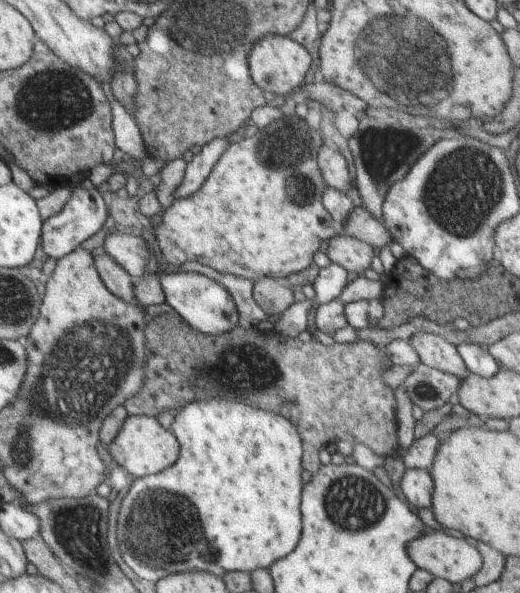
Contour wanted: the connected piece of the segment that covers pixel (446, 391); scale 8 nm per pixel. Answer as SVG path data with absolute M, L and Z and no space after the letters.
M420 363L405 379L404 386L413 405L431 411L454 402L461 382L457 375Z

